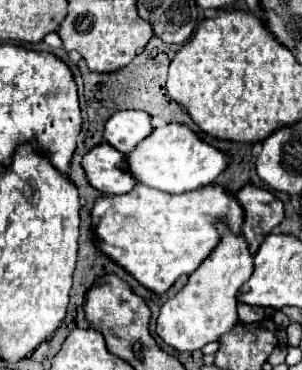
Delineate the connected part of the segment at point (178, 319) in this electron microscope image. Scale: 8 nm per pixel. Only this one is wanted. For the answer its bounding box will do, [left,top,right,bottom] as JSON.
[157,222,253,352]

